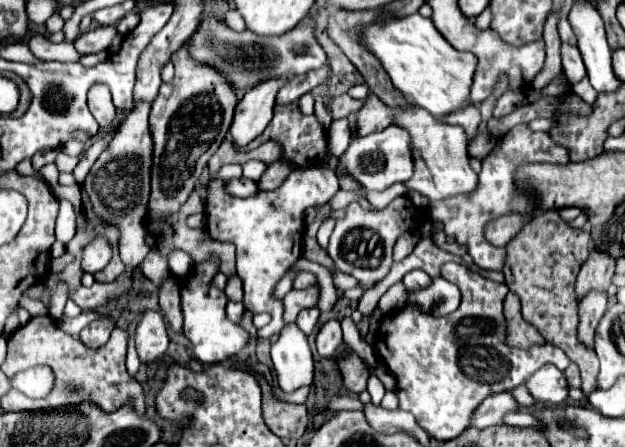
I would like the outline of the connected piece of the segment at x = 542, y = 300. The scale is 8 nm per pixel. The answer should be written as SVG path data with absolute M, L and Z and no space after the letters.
M546 210L538 214L524 230L506 246L506 286L516 292L522 300L522 316L534 326L546 342L552 342L560 350L568 354L572 362L578 364L582 374L582 392L588 396L596 386L598 374L598 358L596 352L582 346L576 340L576 324L578 324L578 302L574 300L574 284L580 266L588 260L590 250L590 234L582 230L574 230L566 224L556 210Z

